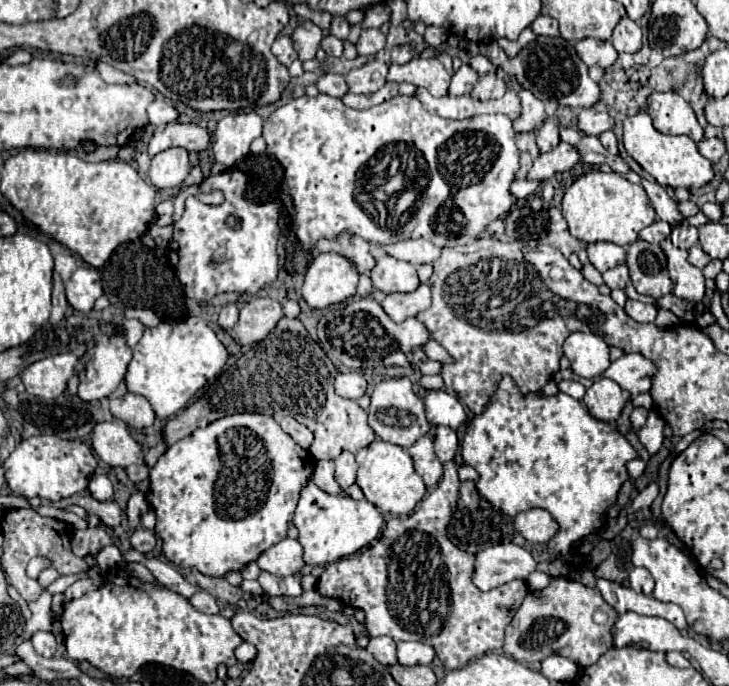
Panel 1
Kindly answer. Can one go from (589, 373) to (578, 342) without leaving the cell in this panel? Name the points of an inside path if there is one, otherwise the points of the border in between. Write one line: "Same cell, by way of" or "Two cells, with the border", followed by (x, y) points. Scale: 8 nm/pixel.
Same cell, by way of (582, 358)

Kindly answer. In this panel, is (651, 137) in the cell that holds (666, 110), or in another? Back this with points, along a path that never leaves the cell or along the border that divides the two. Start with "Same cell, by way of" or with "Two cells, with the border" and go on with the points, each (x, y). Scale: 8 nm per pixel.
Two cells, with the border (646, 111), (652, 117), (654, 127), (658, 131), (673, 136), (687, 135), (697, 144)

